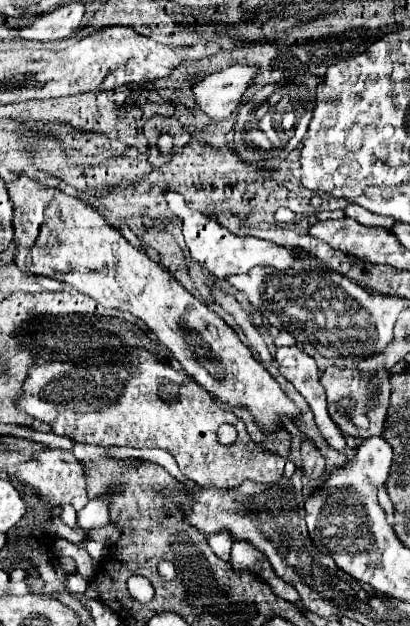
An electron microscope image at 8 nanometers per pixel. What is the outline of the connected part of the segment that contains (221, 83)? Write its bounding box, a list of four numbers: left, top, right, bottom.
[192,65,260,121]

